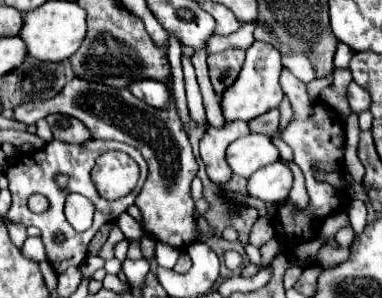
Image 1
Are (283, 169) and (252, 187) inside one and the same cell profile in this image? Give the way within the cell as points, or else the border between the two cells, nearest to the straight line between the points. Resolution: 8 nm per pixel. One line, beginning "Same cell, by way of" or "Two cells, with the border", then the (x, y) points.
Same cell, by way of (267, 177)

